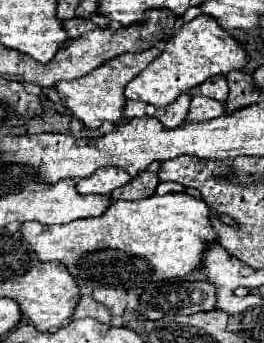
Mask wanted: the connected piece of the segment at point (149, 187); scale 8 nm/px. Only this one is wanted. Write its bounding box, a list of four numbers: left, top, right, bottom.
[111,162,161,200]

